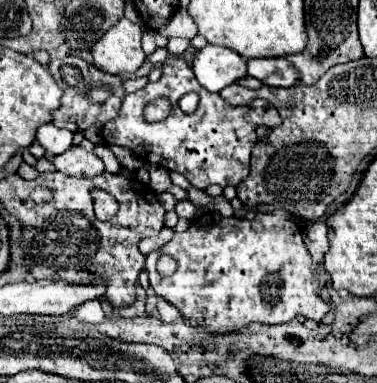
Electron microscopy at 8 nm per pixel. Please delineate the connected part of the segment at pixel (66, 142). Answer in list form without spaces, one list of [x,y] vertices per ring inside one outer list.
[[[44,124],[36,132],[36,140],[50,156],[58,156],[72,146],[72,132],[64,128],[56,128],[52,124]]]

